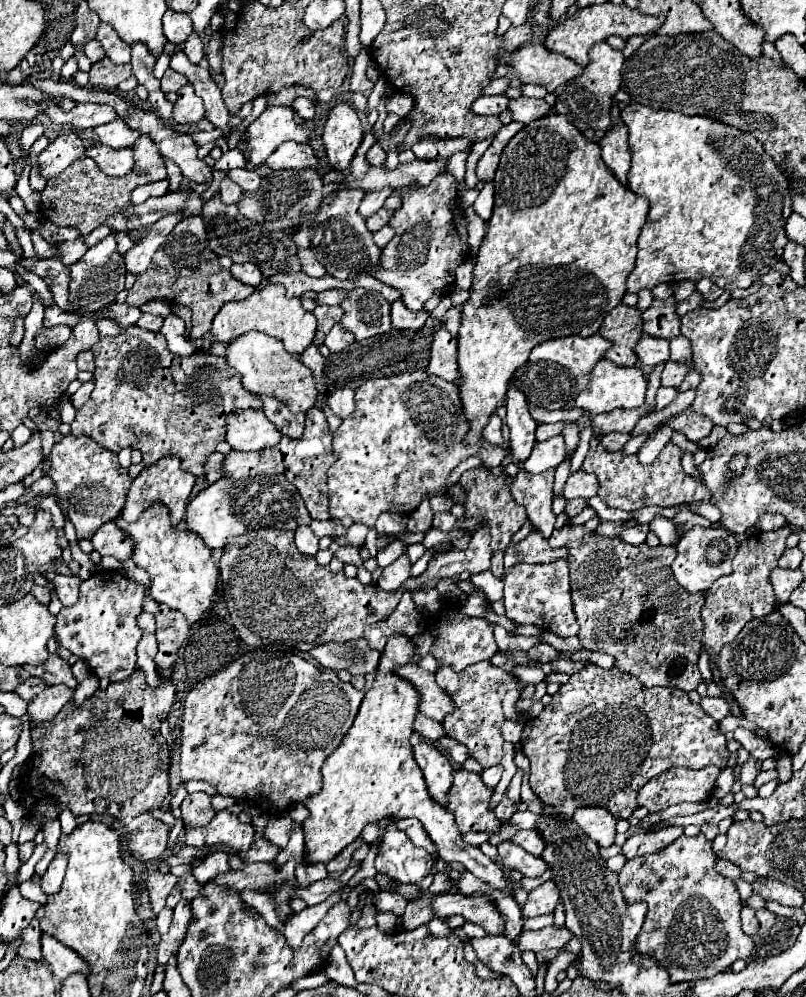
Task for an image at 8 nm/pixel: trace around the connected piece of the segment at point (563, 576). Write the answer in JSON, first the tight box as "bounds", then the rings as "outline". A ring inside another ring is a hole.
{"bounds":[504,559,578,637],"outline":[[[558,559],[548,565],[528,565],[528,563],[514,565],[510,573],[504,577],[504,583],[506,583],[504,609],[510,621],[536,625],[560,637],[578,635],[578,623],[574,617],[572,599],[570,599],[570,577],[568,577],[566,559]]]}

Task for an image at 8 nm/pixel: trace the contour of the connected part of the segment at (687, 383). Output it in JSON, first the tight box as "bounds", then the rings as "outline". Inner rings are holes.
{"bounds":[680,369,702,391],"outline":[[[690,369],[690,373],[688,373],[688,375],[684,377],[684,381],[680,383],[680,391],[694,389],[700,381],[702,381],[702,373],[696,373],[696,369]]]}

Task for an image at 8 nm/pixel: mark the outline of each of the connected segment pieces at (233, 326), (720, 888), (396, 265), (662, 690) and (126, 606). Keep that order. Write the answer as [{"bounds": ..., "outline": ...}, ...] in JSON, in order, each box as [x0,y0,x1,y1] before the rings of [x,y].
[{"bounds":[210,283,316,355],"outline":[[[270,283],[270,285],[256,289],[244,301],[226,303],[214,317],[210,333],[228,345],[234,339],[238,339],[242,333],[248,333],[248,331],[262,331],[262,333],[282,341],[284,349],[290,355],[300,355],[314,341],[316,321],[314,321],[314,315],[302,307],[302,301],[298,297],[286,297],[284,285]]]},{"bounds":[618,835,760,981],"outline":[[[702,835],[694,837],[678,837],[674,843],[670,843],[666,849],[642,855],[636,859],[626,861],[624,869],[618,873],[620,889],[628,903],[634,901],[646,901],[648,903],[648,915],[642,925],[642,931],[636,941],[636,951],[654,957],[664,969],[670,971],[672,981],[698,981],[706,977],[714,977],[716,973],[726,971],[736,959],[760,961],[760,957],[754,957],[754,941],[752,937],[744,935],[740,929],[740,909],[742,901],[734,887],[734,881],[728,877],[722,877],[714,865],[716,865],[716,853],[712,851],[712,843]]]},{"bounds":[376,173,470,311],"outline":[[[450,173],[440,175],[424,189],[406,189],[400,193],[404,205],[390,221],[396,235],[382,249],[376,279],[402,291],[402,303],[410,311],[420,311],[436,293],[454,285],[454,271],[470,251],[466,241],[466,217],[458,207],[458,191]]]},{"bounds":[520,665,730,819],"outline":[[[598,665],[584,667],[582,671],[574,673],[568,683],[560,685],[558,693],[552,695],[550,705],[546,705],[544,711],[538,717],[532,717],[532,719],[528,719],[524,723],[524,731],[522,731],[522,741],[520,743],[522,743],[524,755],[530,759],[530,769],[532,769],[530,771],[530,785],[532,785],[532,791],[540,797],[540,801],[544,805],[554,807],[558,813],[562,813],[566,817],[572,817],[574,811],[580,809],[580,807],[604,807],[610,813],[614,813],[618,819],[630,819],[632,813],[640,807],[636,803],[636,797],[638,797],[642,785],[646,785],[646,781],[650,781],[658,773],[664,773],[666,769],[672,769],[672,767],[702,769],[702,767],[708,767],[708,765],[716,765],[716,767],[724,769],[726,767],[726,761],[730,757],[730,751],[726,749],[726,737],[718,729],[718,723],[708,713],[704,713],[698,703],[692,703],[686,691],[674,689],[674,687],[652,687],[652,689],[648,689],[648,687],[640,685],[640,681],[634,675],[630,675],[630,673],[622,673],[618,669],[606,671],[606,669],[598,667]]]},{"bounds":[56,571,144,681],"outline":[[[98,571],[82,581],[80,597],[72,607],[62,607],[56,615],[58,643],[72,655],[84,659],[96,677],[122,681],[134,673],[136,645],[142,637],[136,617],[142,613],[144,587],[122,577],[120,571]]]}]

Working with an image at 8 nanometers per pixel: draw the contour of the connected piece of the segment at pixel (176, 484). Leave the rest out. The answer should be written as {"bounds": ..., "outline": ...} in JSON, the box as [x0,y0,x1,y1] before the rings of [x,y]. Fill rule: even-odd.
{"bounds":[122,457,196,527],"outline":[[[162,457],[156,465],[142,469],[142,473],[132,481],[132,485],[130,485],[130,489],[128,489],[126,505],[124,505],[124,509],[122,509],[124,521],[132,523],[132,521],[136,521],[150,505],[162,503],[164,507],[170,509],[170,519],[172,519],[172,525],[176,527],[176,525],[184,519],[186,503],[188,503],[188,497],[190,497],[190,493],[192,493],[194,481],[196,481],[196,477],[190,475],[190,473],[184,473],[184,471],[180,469],[180,461],[178,461],[176,457]]]}

